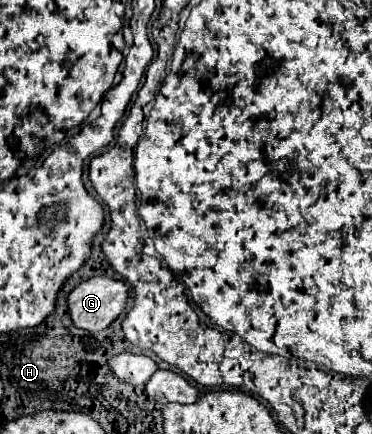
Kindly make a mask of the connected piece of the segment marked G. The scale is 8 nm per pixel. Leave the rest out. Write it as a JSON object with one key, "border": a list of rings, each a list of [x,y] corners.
{"border":[[[93,276],[79,282],[67,296],[73,324],[89,332],[107,328],[125,310],[127,292],[125,282],[105,276]]]}

